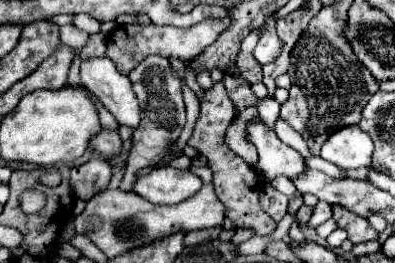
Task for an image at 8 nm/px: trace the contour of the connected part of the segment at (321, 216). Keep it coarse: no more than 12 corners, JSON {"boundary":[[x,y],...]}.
{"boundary":[[317,201],[313,207],[311,227],[325,223],[331,217],[333,207],[325,201]]}

